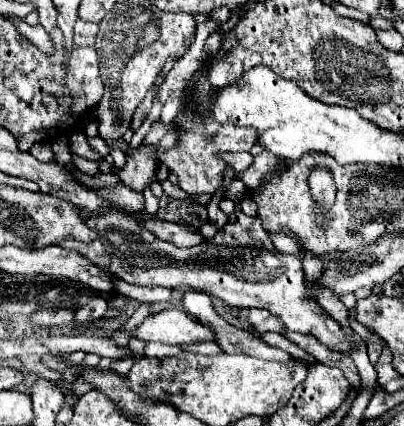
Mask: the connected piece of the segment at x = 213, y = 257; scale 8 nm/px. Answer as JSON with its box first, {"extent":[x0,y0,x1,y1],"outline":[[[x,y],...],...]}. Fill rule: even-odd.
{"extent":[59,210,351,354],"outline":[[[119,210],[105,212],[101,216],[89,218],[87,226],[97,230],[97,238],[93,242],[85,244],[85,242],[77,242],[77,240],[63,240],[59,244],[65,246],[67,250],[77,250],[89,262],[101,266],[101,270],[113,270],[113,274],[117,274],[127,284],[133,284],[133,286],[163,286],[163,288],[185,288],[187,286],[187,288],[193,288],[193,290],[207,292],[209,296],[215,296],[215,298],[223,300],[229,306],[265,308],[271,314],[279,316],[285,322],[285,326],[293,332],[311,334],[325,346],[337,346],[335,352],[341,352],[341,354],[349,354],[349,350],[351,350],[351,344],[343,336],[341,326],[317,302],[309,302],[305,298],[305,276],[303,276],[301,260],[293,254],[279,252],[273,246],[271,238],[267,236],[265,228],[261,226],[259,218],[251,218],[251,216],[245,216],[243,212],[239,212],[235,222],[227,222],[211,240],[205,240],[201,246],[193,246],[193,248],[177,248],[177,246],[173,246],[173,244],[169,244],[161,238],[153,238],[153,242],[143,240],[141,232],[149,232],[149,230],[143,230],[137,224],[135,216],[131,216],[127,212],[119,212]]]}

